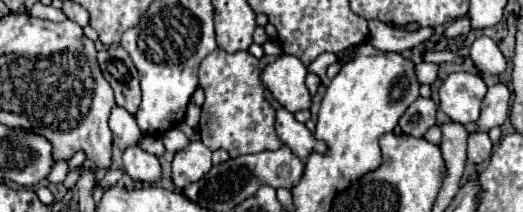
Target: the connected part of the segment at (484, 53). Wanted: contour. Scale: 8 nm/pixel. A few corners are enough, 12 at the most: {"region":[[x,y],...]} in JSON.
{"region":[[489,36],[473,42],[469,58],[481,74],[501,74],[505,56]]}

